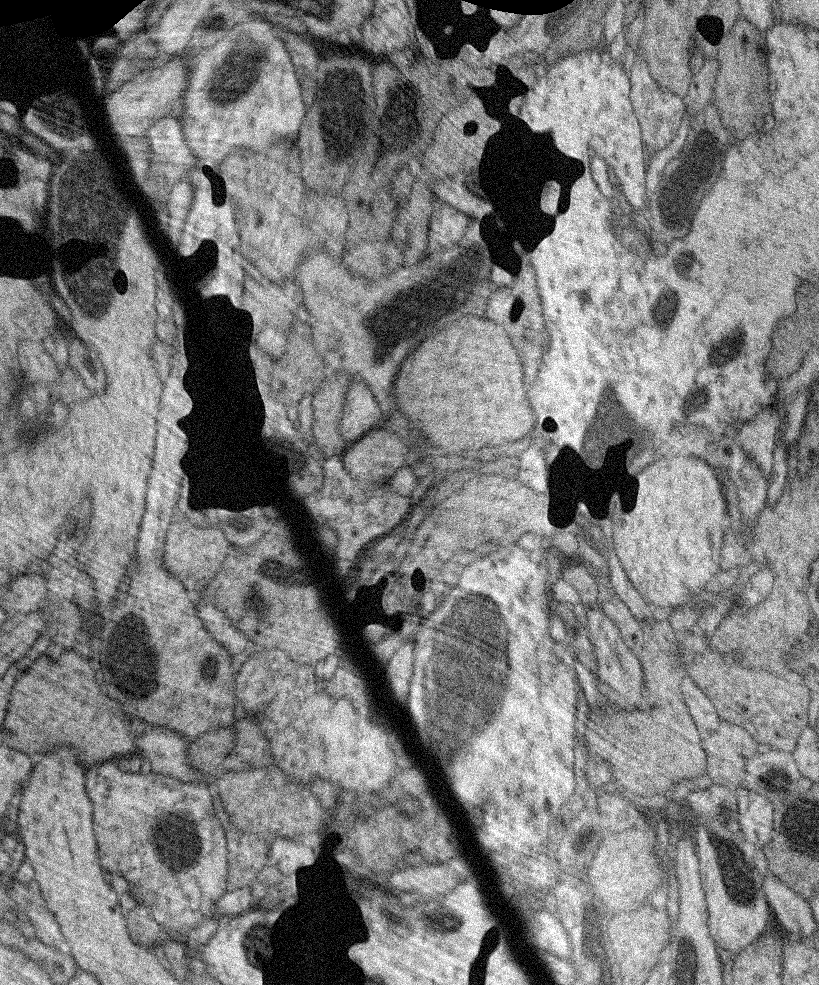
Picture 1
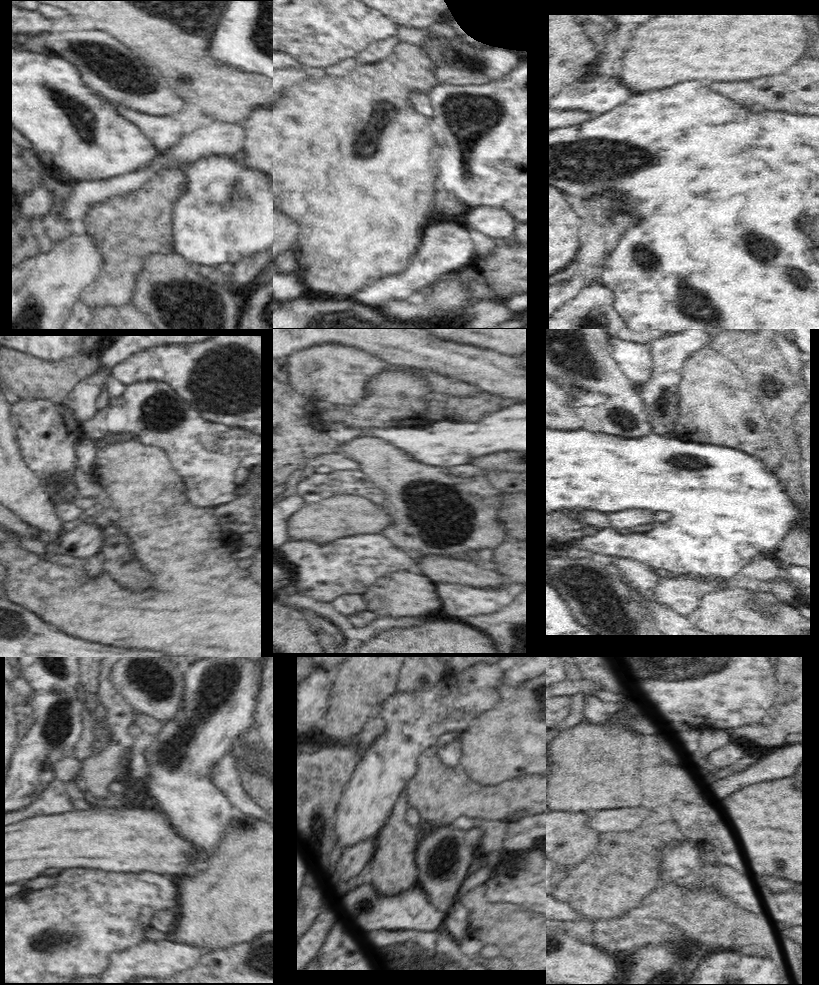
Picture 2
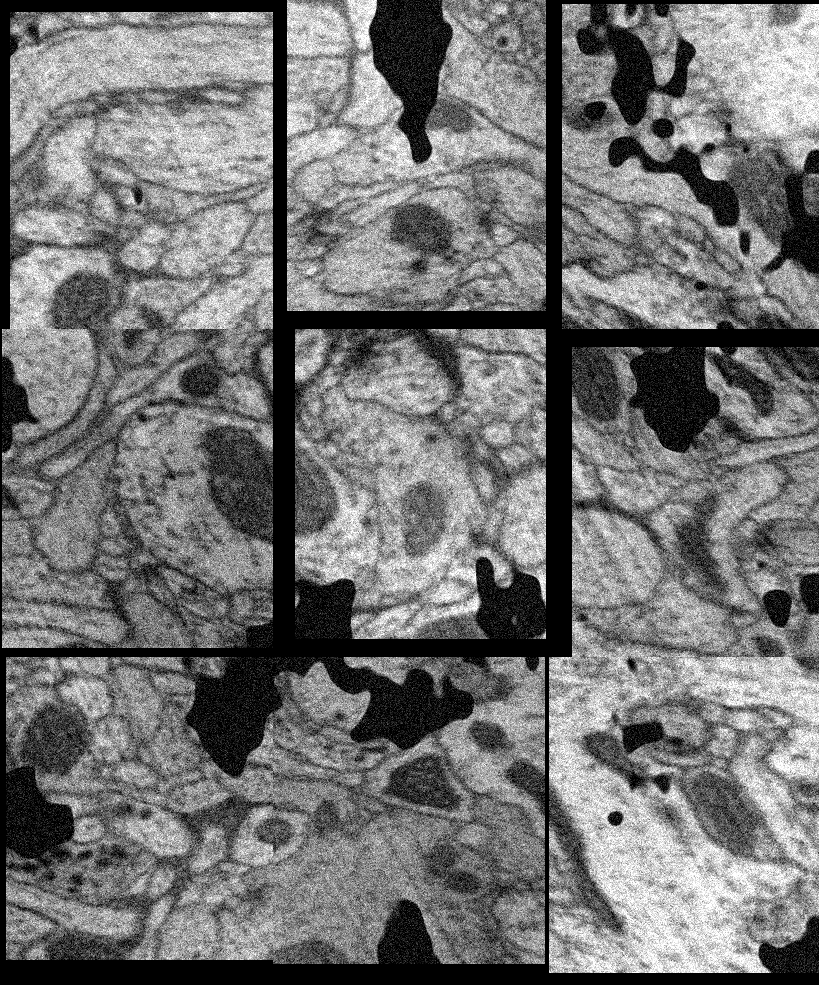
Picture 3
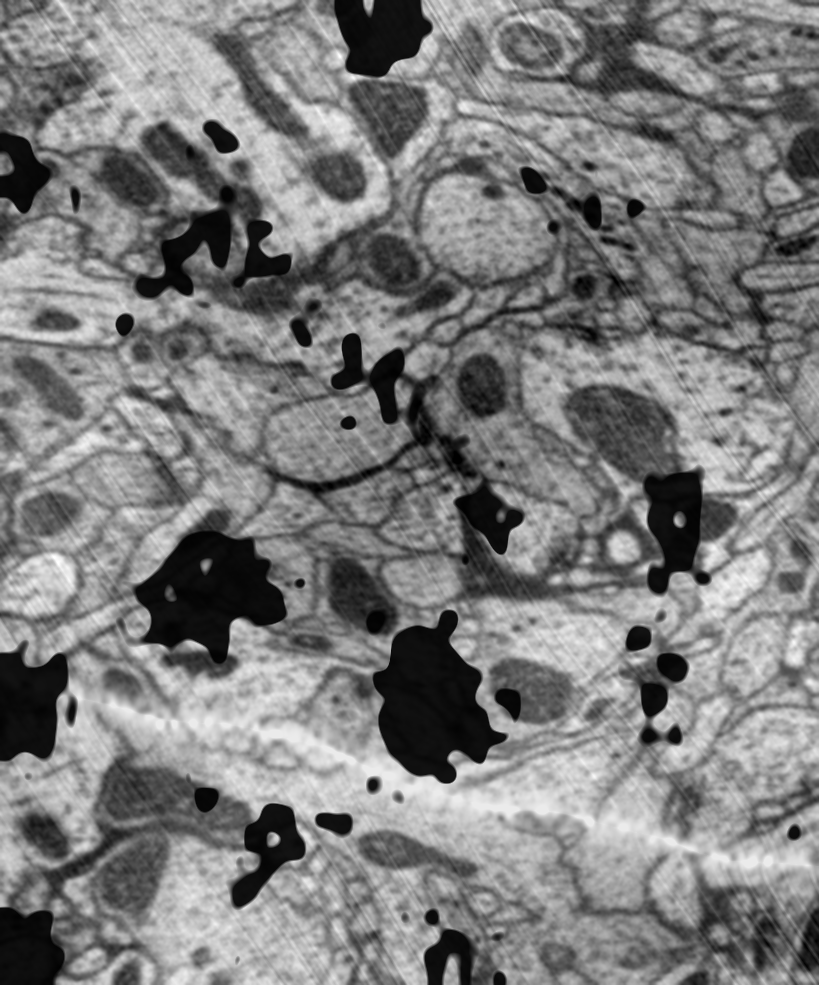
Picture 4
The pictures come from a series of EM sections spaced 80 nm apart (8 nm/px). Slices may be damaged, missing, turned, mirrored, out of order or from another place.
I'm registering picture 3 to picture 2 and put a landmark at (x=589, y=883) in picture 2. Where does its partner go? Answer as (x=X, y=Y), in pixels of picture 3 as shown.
(x=165, y=745)

